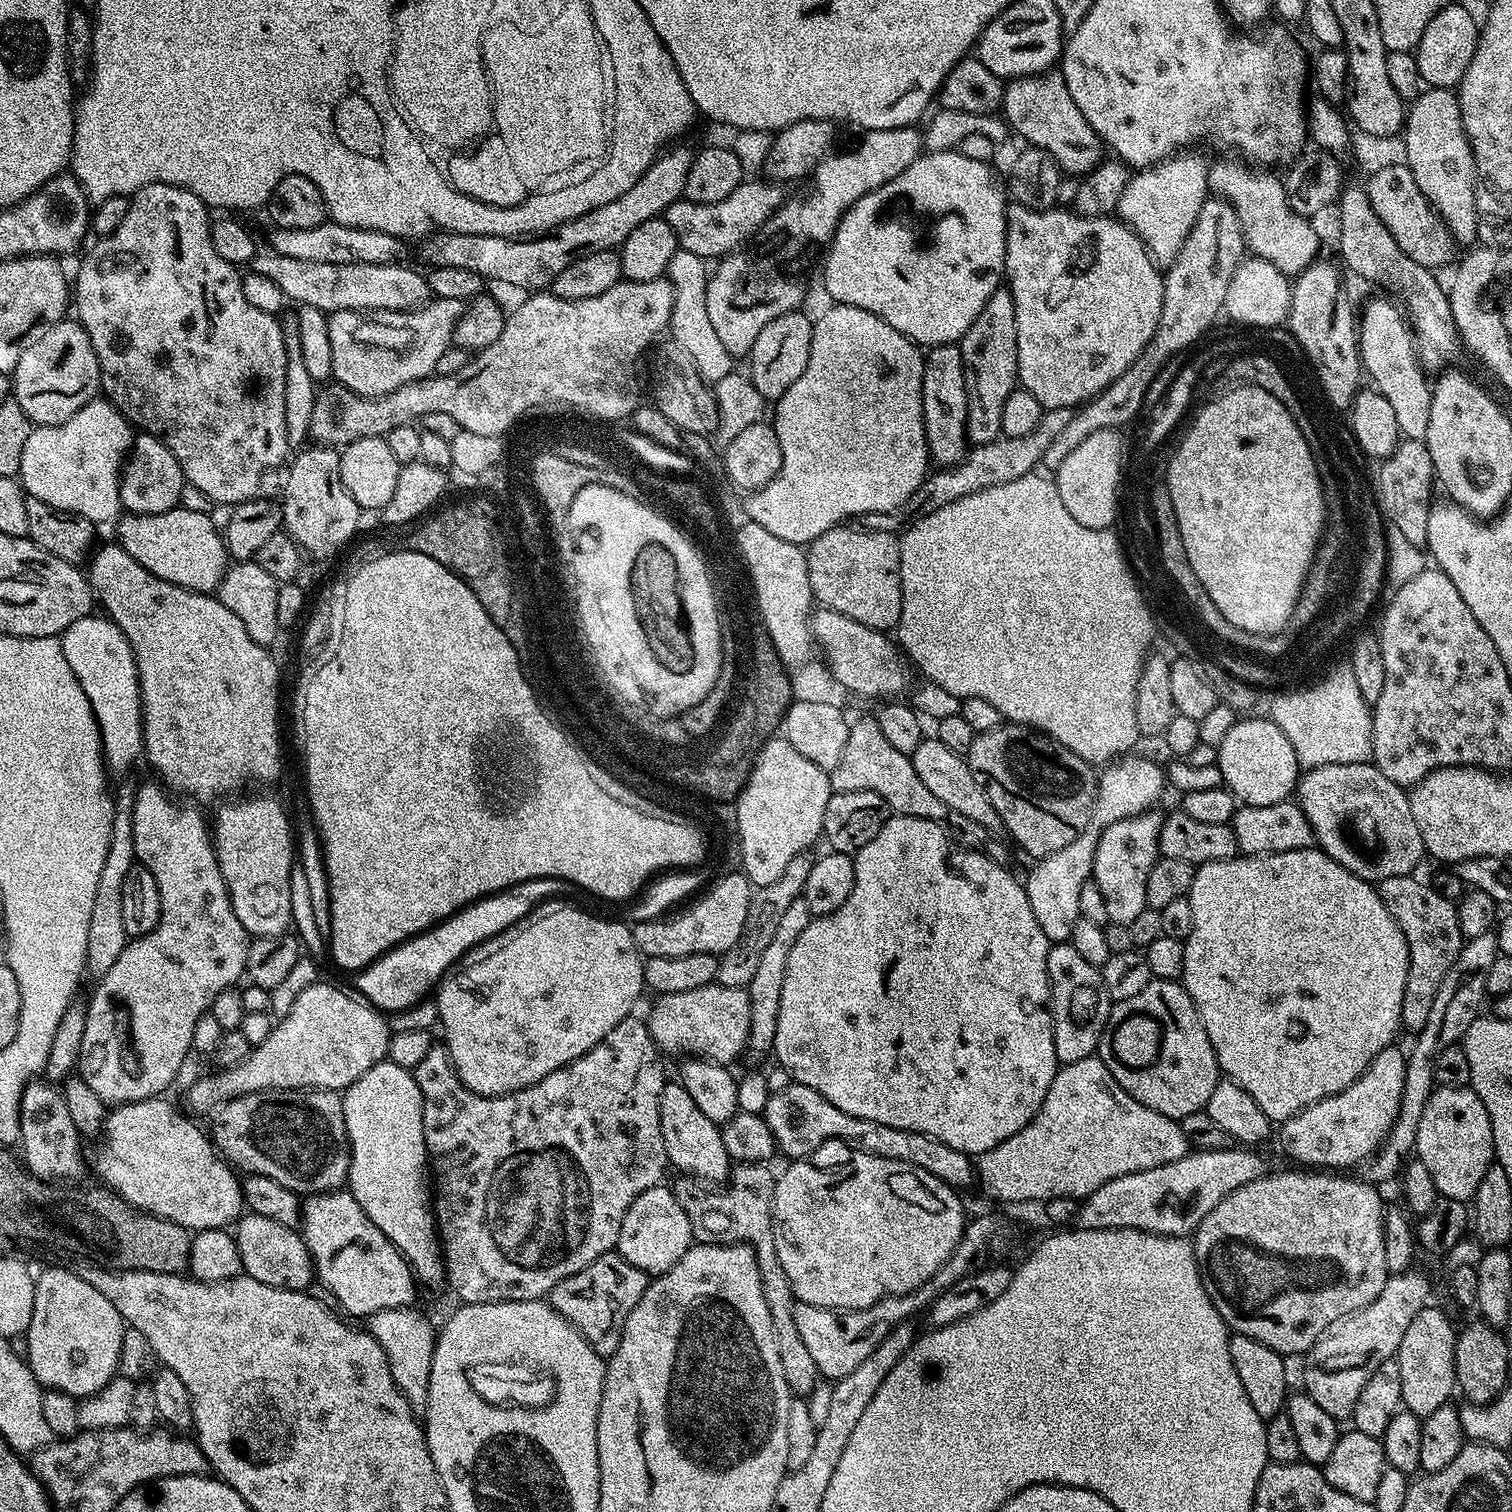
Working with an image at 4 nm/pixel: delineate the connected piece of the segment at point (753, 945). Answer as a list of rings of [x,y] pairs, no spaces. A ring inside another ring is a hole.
[[[811,855],[796,856],[791,860],[790,866],[786,866],[786,870],[782,870],[782,878],[778,878],[778,882],[770,882],[753,891],[750,898],[750,910],[746,914],[746,926],[742,930],[738,942],[734,942],[734,946],[719,957],[720,965],[716,971],[715,983],[721,984],[724,988],[747,988],[750,978],[754,978],[754,974],[758,970],[762,950],[766,950],[766,946],[770,946],[770,942],[778,930],[778,922],[781,920],[783,912],[790,907],[790,902],[803,897],[806,877],[810,875],[812,862]]]

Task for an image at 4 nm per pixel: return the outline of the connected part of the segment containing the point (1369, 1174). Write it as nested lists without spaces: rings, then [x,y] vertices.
[[[1495,931],[1478,934],[1478,938],[1465,943],[1454,966],[1450,966],[1446,978],[1442,978],[1442,986],[1438,986],[1438,994],[1434,994],[1434,1006],[1430,1006],[1430,1014],[1426,1017],[1426,1026],[1415,1033],[1413,1040],[1416,1041],[1413,1042],[1412,1049],[1409,1047],[1406,1052],[1406,1076],[1402,1082],[1402,1102],[1396,1115],[1396,1125],[1389,1130],[1384,1143],[1363,1165],[1362,1176],[1369,1184],[1384,1186],[1387,1180],[1392,1180],[1395,1176],[1397,1179],[1402,1165],[1413,1155],[1418,1138],[1418,1122],[1422,1122],[1422,1110],[1426,1110],[1426,1102],[1434,1091],[1434,1058],[1438,1058],[1442,1049],[1460,1044],[1466,1030],[1470,1030],[1477,1016],[1481,1015],[1480,1003],[1486,1000],[1486,974],[1490,974],[1490,966],[1494,966],[1499,950]]]

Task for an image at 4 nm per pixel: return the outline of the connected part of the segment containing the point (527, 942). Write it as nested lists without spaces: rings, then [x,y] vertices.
[[[580,907],[577,912],[556,912],[556,916],[548,916],[548,920],[540,920],[540,924],[532,924],[520,940],[512,940],[504,952],[496,952],[492,960],[484,960],[484,964],[476,964],[473,968],[461,971],[458,977],[452,977],[448,984],[440,981],[434,992],[434,999],[438,1006],[440,1015],[439,1027],[444,1028],[443,1047],[448,1050],[448,1058],[452,1062],[462,1083],[476,1092],[480,1096],[505,1096],[511,1092],[517,1092],[523,1088],[528,1088],[534,1082],[546,1078],[546,1074],[554,1074],[562,1066],[574,1062],[582,1054],[586,1054],[596,1044],[618,1026],[627,1016],[633,1015],[636,999],[640,996],[640,991],[645,991],[644,983],[644,962],[645,957],[641,956],[636,949],[636,943],[632,937],[632,929],[626,923],[619,924],[616,920],[603,920],[600,916],[591,916],[588,910]]]

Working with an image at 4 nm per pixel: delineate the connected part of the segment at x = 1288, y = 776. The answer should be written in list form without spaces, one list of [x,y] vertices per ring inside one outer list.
[[[1270,718],[1237,719],[1218,745],[1218,767],[1224,784],[1241,805],[1274,806],[1295,793],[1302,765],[1290,746],[1290,738]]]

